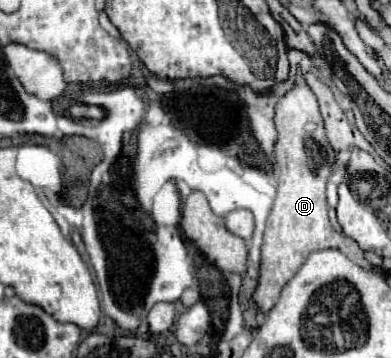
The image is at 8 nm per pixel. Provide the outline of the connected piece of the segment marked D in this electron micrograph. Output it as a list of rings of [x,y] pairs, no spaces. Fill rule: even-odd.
[[[298,71],[294,87],[278,99],[274,125],[278,131],[276,141],[276,167],[278,167],[278,195],[274,199],[272,211],[268,215],[264,243],[262,243],[262,265],[258,289],[254,301],[262,313],[270,311],[280,297],[284,285],[296,275],[300,265],[312,251],[320,249],[340,249],[354,263],[364,269],[374,269],[366,259],[358,243],[344,233],[336,233],[328,221],[328,203],[326,203],[326,179],[330,165],[336,159],[334,149],[326,141],[324,121],[318,109],[316,95],[306,85],[302,71]]]

